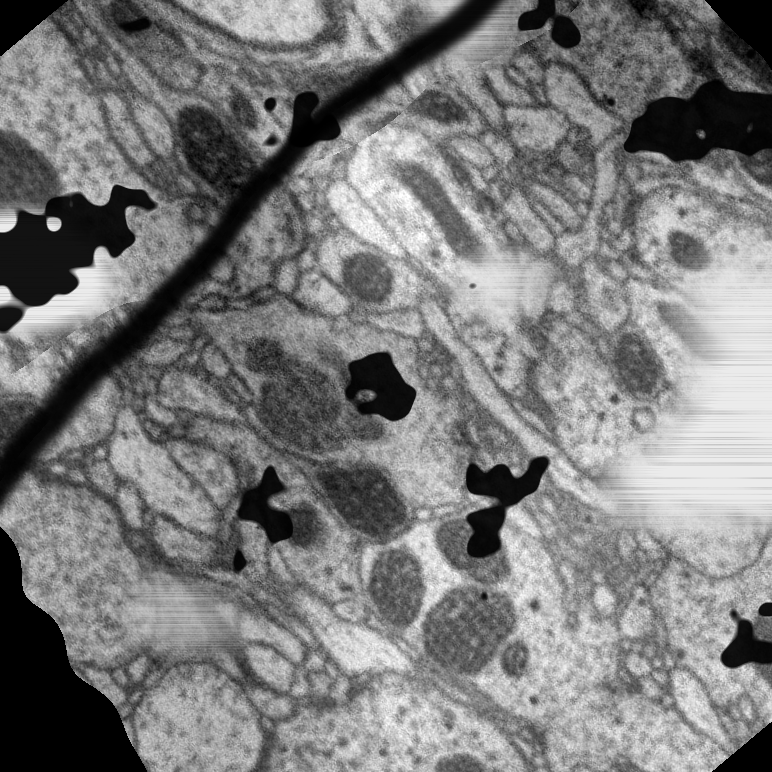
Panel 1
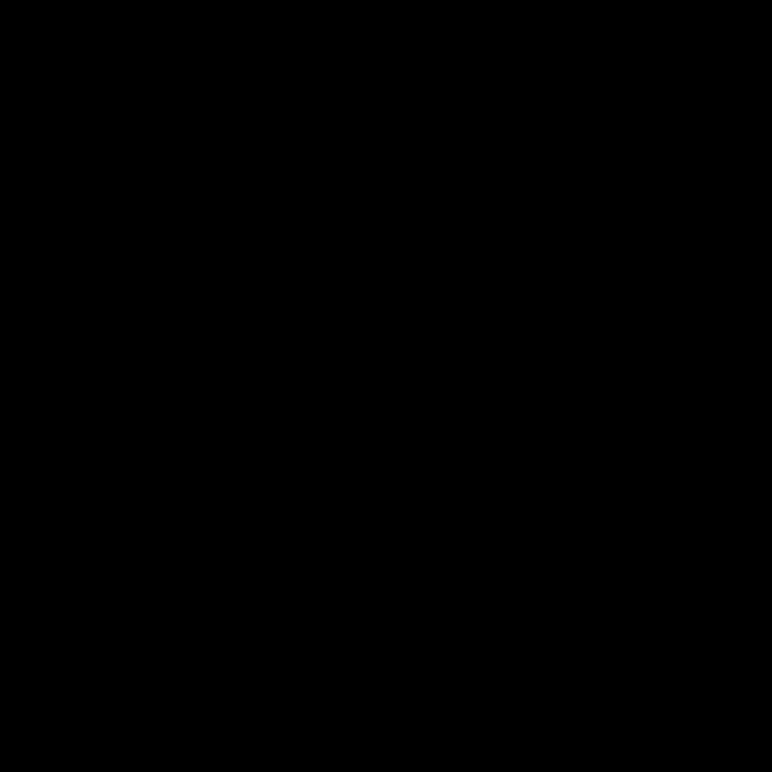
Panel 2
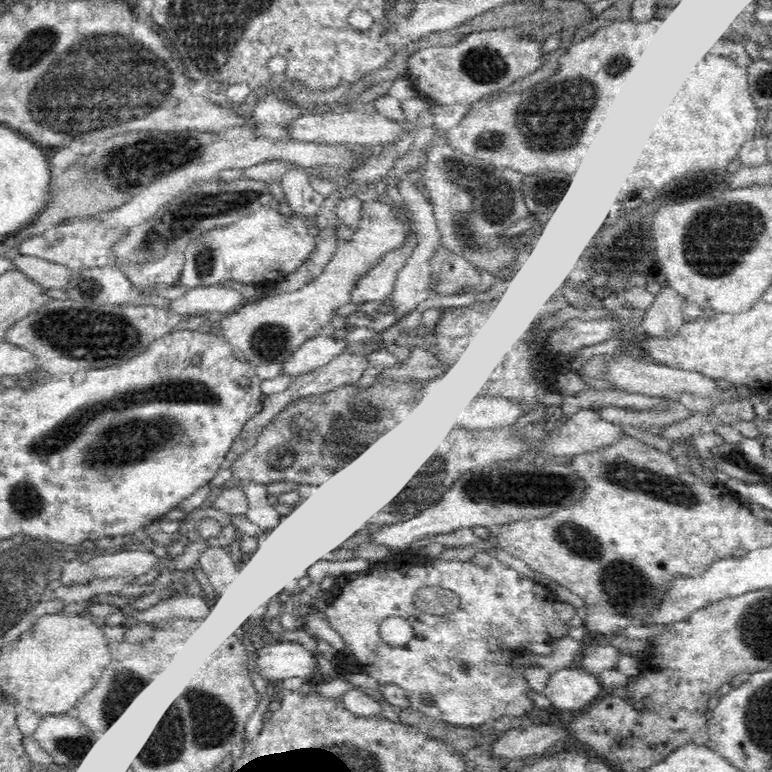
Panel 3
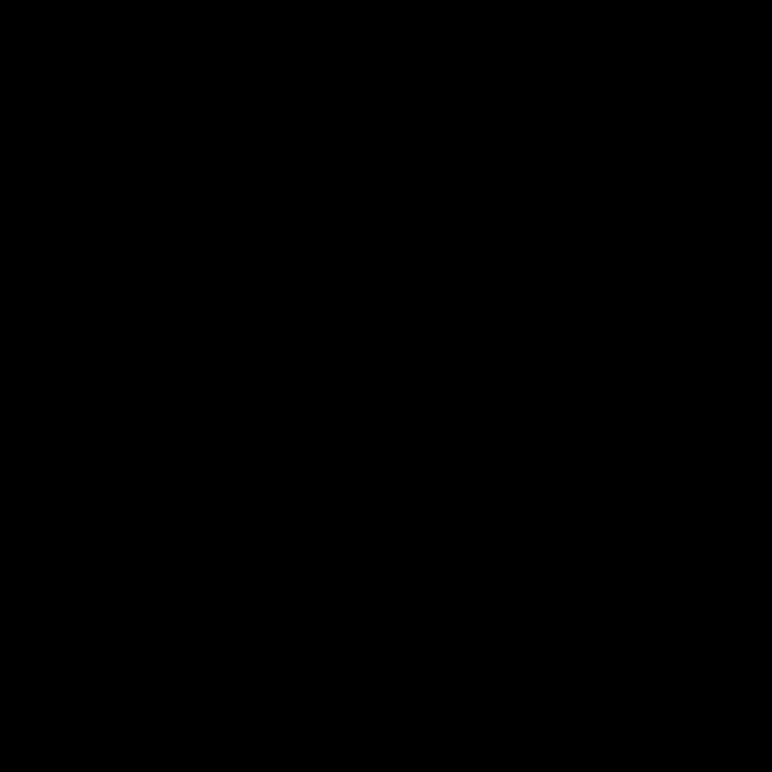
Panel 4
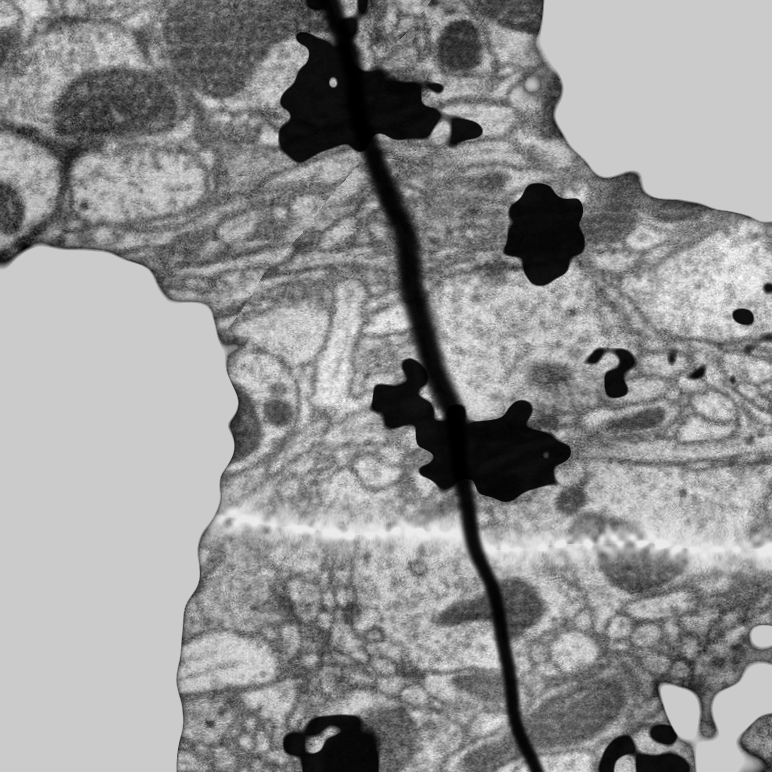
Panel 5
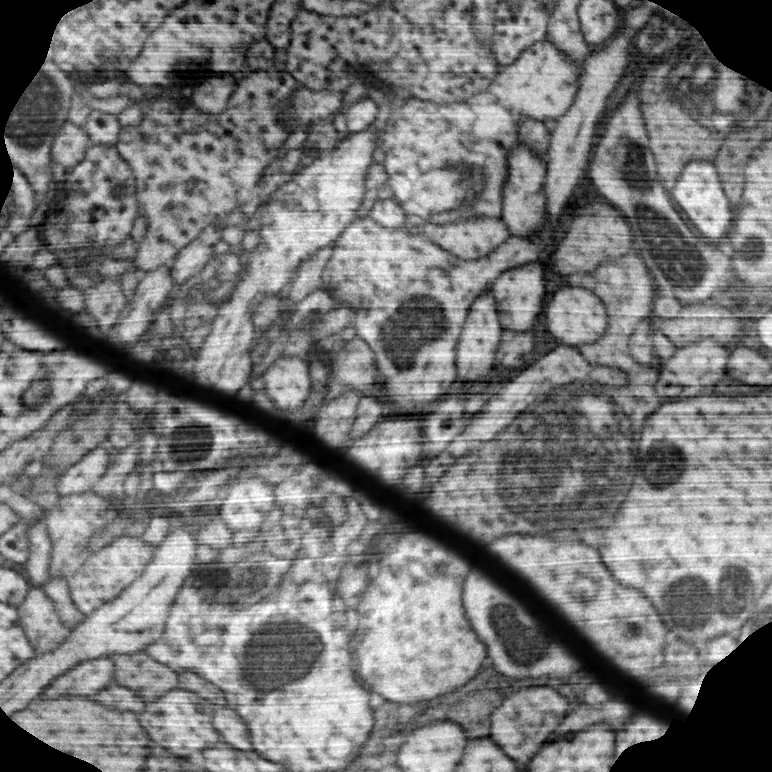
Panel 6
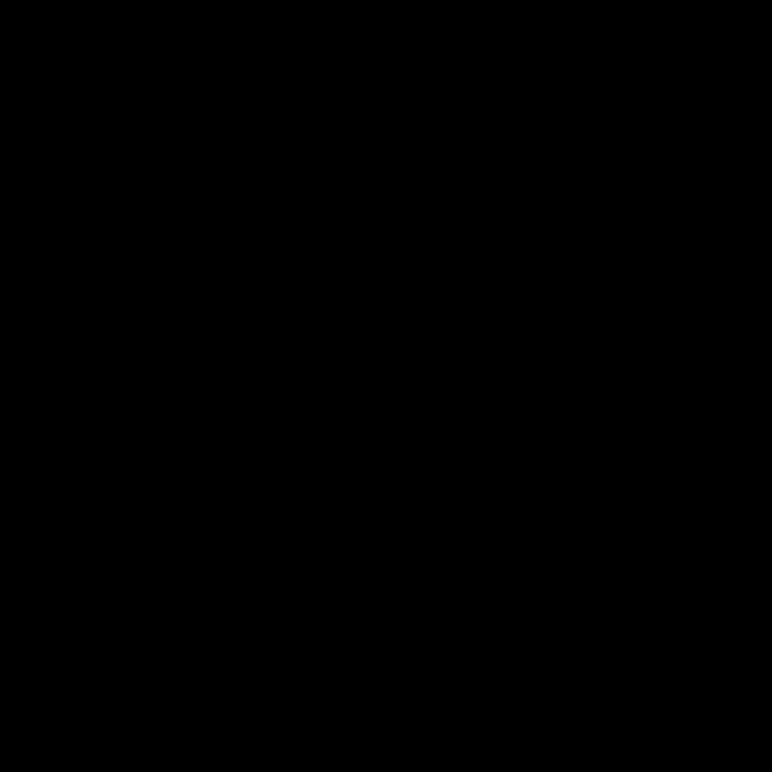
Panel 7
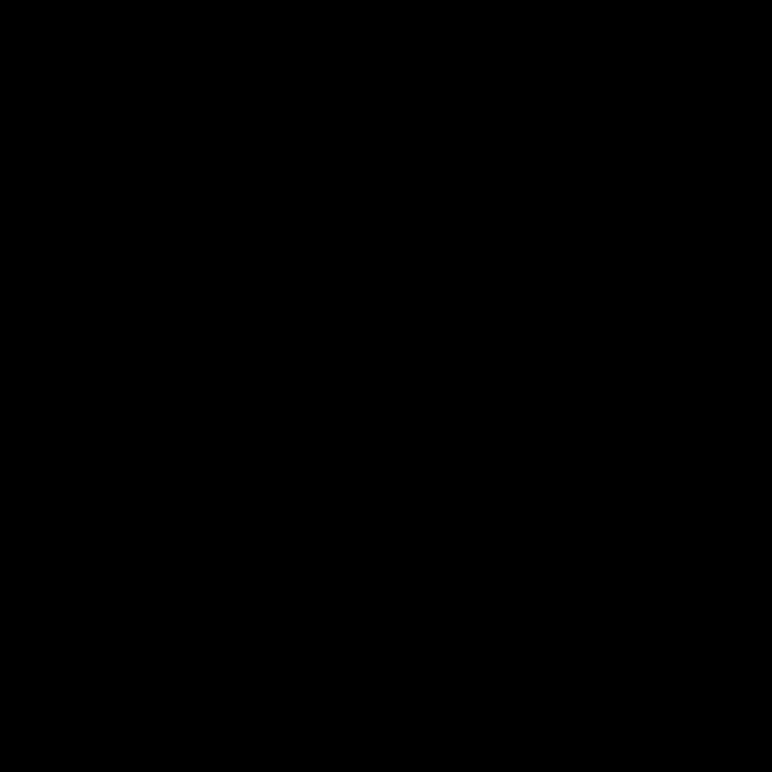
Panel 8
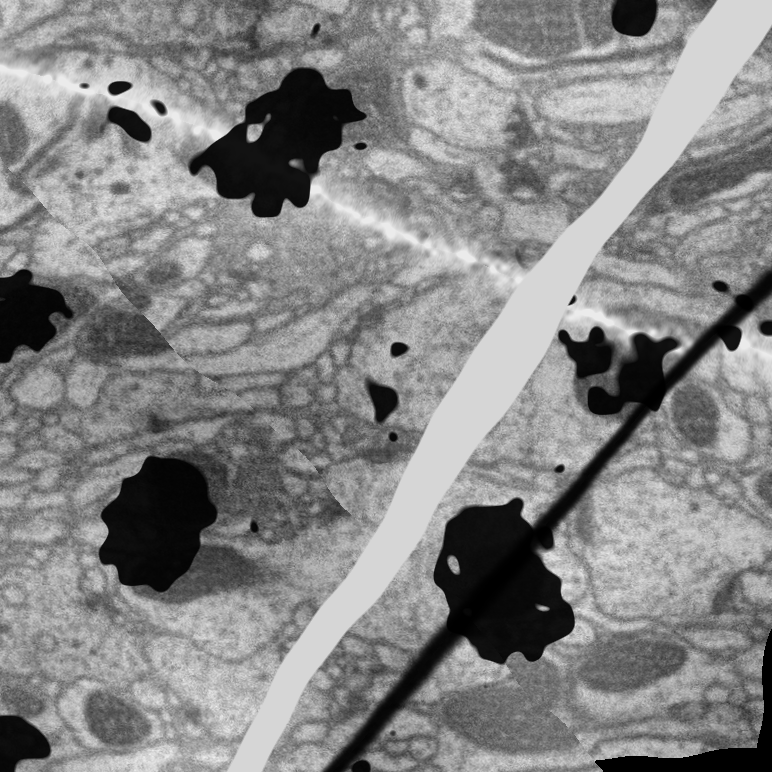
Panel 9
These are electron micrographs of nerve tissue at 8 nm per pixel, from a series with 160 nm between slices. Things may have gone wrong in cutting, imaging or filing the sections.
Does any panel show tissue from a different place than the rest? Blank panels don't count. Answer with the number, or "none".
6

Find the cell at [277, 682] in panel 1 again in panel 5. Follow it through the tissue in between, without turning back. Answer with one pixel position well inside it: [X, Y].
[572, 652]

